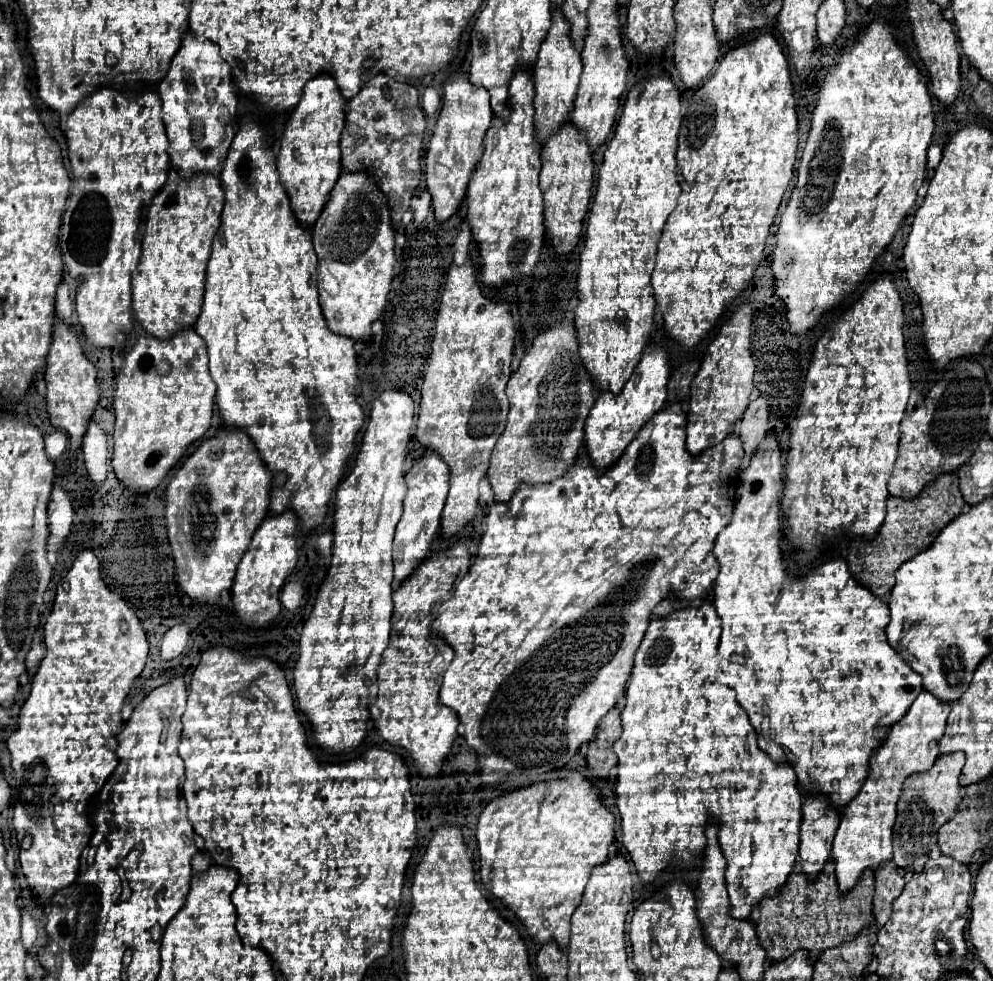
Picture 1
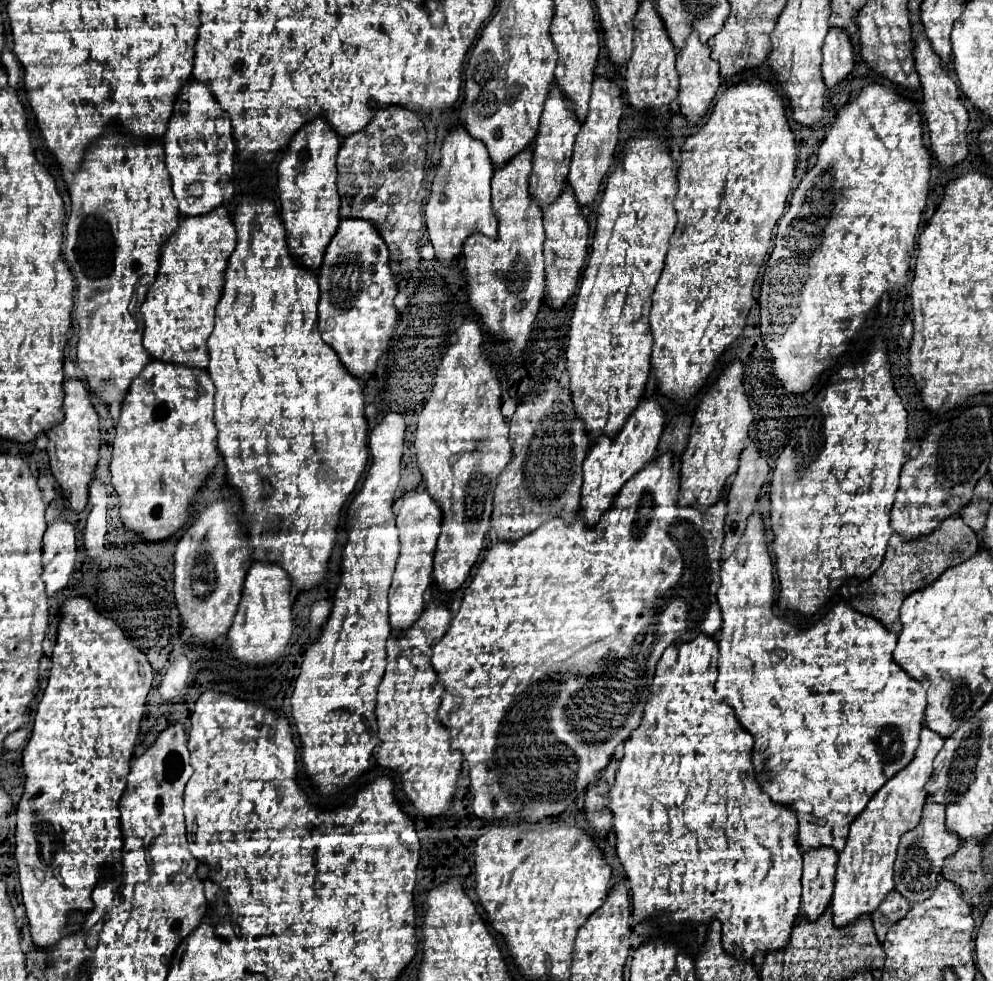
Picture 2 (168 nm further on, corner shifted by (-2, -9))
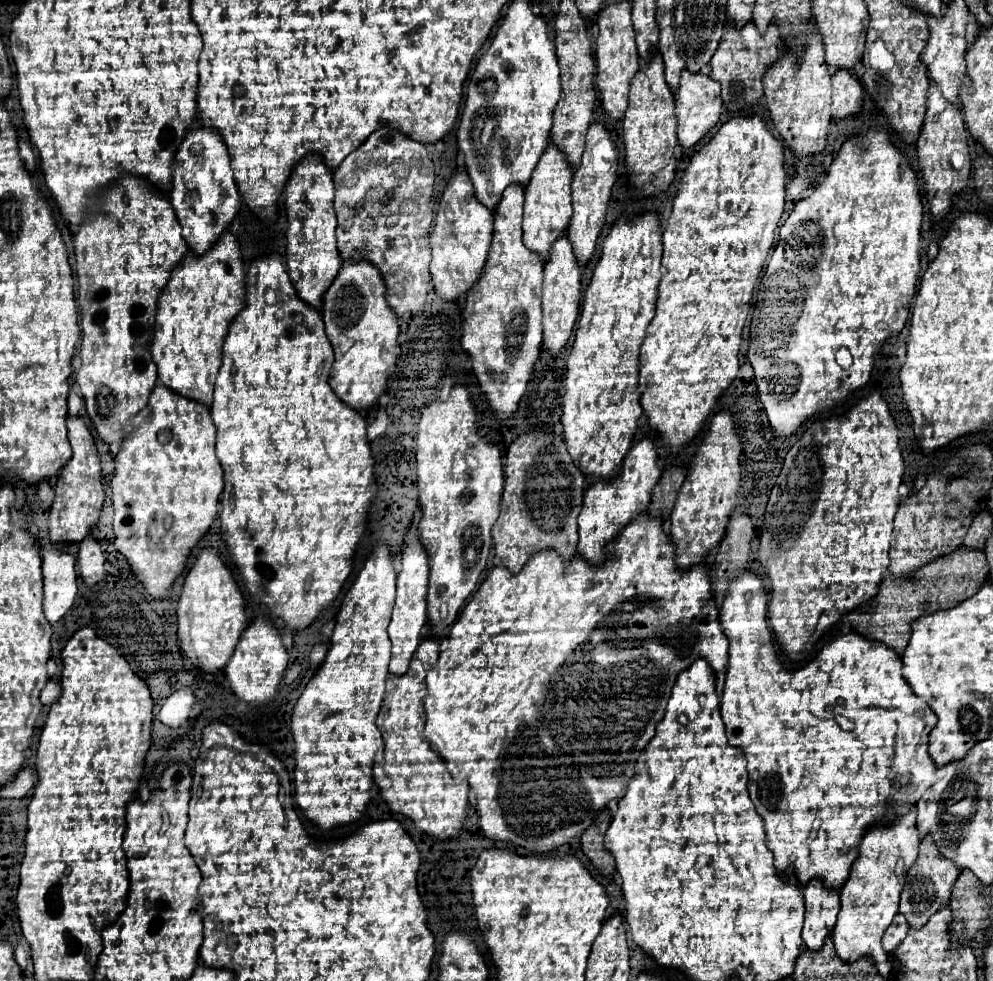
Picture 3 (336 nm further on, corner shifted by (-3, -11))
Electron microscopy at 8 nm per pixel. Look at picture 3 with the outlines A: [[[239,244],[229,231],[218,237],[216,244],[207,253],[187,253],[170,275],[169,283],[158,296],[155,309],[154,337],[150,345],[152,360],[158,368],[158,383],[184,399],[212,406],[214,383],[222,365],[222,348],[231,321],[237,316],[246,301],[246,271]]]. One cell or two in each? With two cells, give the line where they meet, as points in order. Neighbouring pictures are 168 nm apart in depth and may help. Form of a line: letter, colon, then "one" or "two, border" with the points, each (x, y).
A: one

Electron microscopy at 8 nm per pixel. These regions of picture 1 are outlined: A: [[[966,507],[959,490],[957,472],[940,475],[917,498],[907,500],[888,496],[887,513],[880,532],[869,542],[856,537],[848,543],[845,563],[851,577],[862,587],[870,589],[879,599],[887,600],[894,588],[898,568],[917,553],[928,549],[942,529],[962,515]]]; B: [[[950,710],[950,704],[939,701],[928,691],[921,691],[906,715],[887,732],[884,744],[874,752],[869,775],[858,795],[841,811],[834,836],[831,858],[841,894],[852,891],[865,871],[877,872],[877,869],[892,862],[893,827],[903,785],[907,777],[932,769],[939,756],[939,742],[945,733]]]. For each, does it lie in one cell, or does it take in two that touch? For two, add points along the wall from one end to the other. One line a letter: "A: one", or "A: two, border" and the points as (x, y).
A: one
B: one

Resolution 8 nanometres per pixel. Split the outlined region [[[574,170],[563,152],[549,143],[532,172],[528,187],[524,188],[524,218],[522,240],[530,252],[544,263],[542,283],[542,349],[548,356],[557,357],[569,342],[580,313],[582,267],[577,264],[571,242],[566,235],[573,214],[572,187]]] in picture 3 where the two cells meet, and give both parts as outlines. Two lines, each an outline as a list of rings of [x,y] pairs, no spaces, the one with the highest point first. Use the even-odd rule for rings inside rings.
[[[549,143],[545,153],[539,159],[537,167],[532,172],[528,187],[524,188],[524,218],[522,221],[522,240],[530,252],[539,256],[541,263],[546,263],[551,257],[553,243],[566,235],[573,214],[572,187],[574,170],[563,152],[560,152],[553,143]]]
[[[567,235],[560,236],[551,248],[551,257],[544,263],[542,283],[542,349],[548,356],[557,357],[569,342],[580,313],[582,267],[577,264]]]

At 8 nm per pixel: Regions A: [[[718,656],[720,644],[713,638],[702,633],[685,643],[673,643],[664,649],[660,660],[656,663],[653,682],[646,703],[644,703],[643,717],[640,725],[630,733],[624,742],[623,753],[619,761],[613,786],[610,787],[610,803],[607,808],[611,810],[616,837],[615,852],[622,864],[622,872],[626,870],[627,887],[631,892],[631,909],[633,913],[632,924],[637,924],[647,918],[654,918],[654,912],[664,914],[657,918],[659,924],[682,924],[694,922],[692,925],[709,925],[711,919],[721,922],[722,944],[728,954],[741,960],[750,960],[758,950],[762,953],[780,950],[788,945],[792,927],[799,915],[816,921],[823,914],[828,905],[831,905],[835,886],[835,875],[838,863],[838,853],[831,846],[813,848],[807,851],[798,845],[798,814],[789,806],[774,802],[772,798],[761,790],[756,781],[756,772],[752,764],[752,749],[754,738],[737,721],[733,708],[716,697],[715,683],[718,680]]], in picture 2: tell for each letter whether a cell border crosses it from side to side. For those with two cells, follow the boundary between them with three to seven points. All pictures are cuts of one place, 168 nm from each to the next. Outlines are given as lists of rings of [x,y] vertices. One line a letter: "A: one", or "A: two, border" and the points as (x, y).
A: two, border (803, 851), (802, 872), (800, 876), (801, 914)

